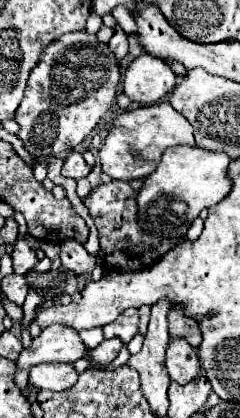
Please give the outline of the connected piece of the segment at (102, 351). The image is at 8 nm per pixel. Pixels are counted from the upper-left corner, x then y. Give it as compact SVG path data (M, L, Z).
M108 339L108 341L102 341L96 349L92 349L90 357L82 357L74 363L76 371L82 373L86 369L104 369L108 363L112 363L118 355L118 351L122 349L122 343L118 339Z

